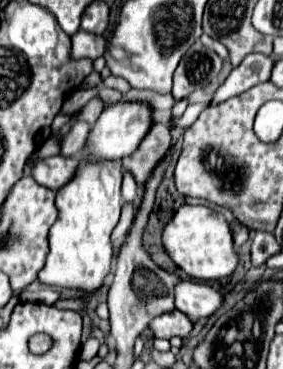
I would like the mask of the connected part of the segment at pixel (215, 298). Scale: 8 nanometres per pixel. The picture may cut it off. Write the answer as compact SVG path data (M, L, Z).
M181 281L179 287L175 287L175 307L185 313L191 323L215 315L223 307L223 303L225 295L207 283Z

